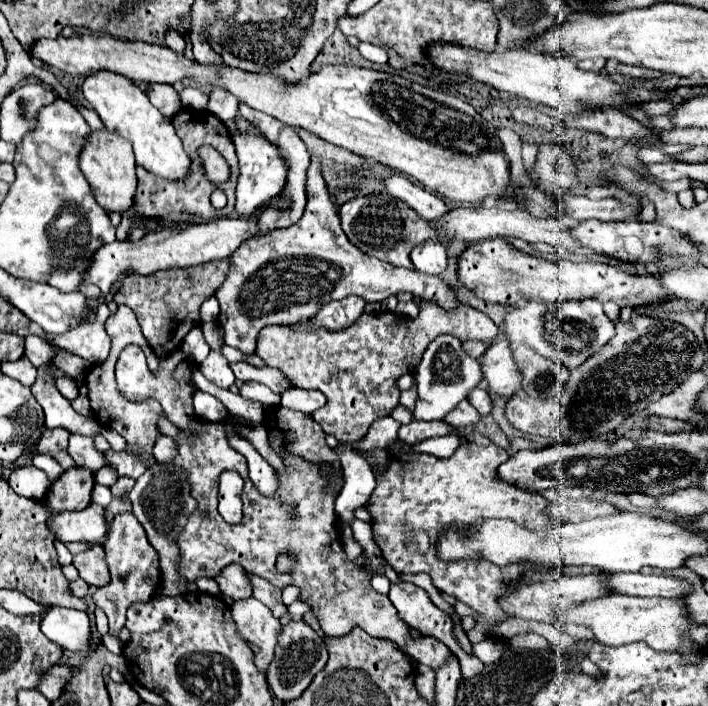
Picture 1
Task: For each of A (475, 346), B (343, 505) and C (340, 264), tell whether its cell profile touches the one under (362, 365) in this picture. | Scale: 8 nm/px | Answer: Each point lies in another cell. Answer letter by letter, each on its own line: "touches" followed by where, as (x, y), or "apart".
A: touches (477, 339)
B: touches (334, 436)
C: touches (264, 327)

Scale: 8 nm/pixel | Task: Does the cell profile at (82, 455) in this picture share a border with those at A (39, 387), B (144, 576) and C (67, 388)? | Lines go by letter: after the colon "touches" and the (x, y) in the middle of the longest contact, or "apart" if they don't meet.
A: touches (83, 434)
B: apart
C: apart

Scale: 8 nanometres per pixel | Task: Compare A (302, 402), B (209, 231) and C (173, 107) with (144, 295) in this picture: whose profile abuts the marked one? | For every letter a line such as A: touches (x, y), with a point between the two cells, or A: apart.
A: apart
B: touches (166, 269)
C: apart

